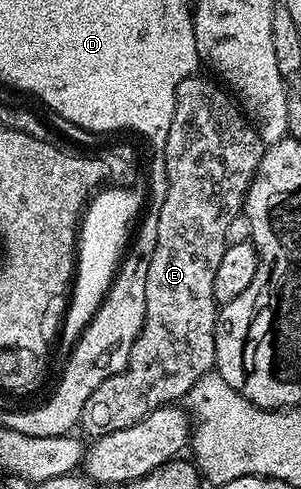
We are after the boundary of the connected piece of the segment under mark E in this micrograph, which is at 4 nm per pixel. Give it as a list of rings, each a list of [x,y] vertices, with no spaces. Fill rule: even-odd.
[[[195,75],[185,77],[176,87],[176,99],[174,100],[174,114],[172,123],[168,127],[168,139],[166,140],[166,161],[167,161],[167,179],[168,191],[164,198],[163,206],[159,213],[159,227],[157,228],[156,251],[152,254],[152,263],[149,264],[148,283],[145,284],[145,306],[144,319],[140,323],[134,342],[130,347],[130,356],[127,359],[125,369],[118,374],[113,374],[105,378],[92,395],[88,396],[88,401],[84,403],[83,418],[89,419],[90,425],[99,434],[120,431],[124,427],[132,427],[132,423],[143,421],[150,414],[151,409],[159,409],[162,405],[169,405],[177,402],[177,397],[185,398],[190,392],[190,388],[204,374],[211,372],[215,368],[214,356],[216,355],[216,319],[220,308],[218,300],[214,297],[214,284],[216,283],[216,269],[220,267],[220,259],[224,259],[224,251],[228,244],[226,236],[230,233],[230,228],[234,225],[234,220],[240,217],[246,203],[246,192],[254,178],[254,172],[260,167],[260,159],[264,152],[264,144],[260,135],[254,129],[250,119],[244,114],[238,102],[217,80]]]

